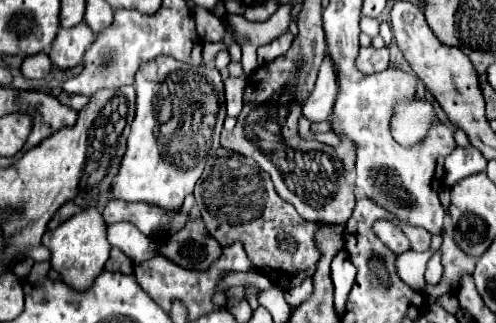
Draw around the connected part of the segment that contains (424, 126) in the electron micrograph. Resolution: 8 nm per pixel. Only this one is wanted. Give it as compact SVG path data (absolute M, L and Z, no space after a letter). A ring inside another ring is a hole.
M415 97L413 101L401 101L391 123L395 141L399 141L401 145L415 145L423 141L433 119L435 111L431 99Z

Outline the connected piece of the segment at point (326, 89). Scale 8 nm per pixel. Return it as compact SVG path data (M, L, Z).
M325 55L319 77L315 83L315 91L307 99L303 107L303 115L311 121L325 121L329 113L333 111L335 99L339 93L339 83L337 83L337 67L329 55Z

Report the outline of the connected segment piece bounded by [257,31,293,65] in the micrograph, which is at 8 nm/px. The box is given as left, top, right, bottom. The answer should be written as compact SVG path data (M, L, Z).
M287 31L279 37L275 37L273 41L267 45L259 47L257 50L257 61L259 65L266 65L273 61L273 59L283 55L289 47L291 47L291 41L293 41L293 35Z

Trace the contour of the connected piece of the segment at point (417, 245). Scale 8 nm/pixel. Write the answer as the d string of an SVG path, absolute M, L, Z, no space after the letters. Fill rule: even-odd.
M405 223L403 231L407 233L407 237L409 237L409 241L411 241L411 245L413 245L415 251L427 251L429 249L429 245L431 245L431 233L427 229L413 227L413 225Z

